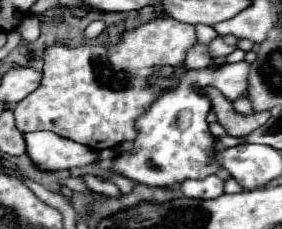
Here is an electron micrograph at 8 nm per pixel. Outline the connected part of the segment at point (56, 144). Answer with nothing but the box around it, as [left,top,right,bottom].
[24,132,96,170]

